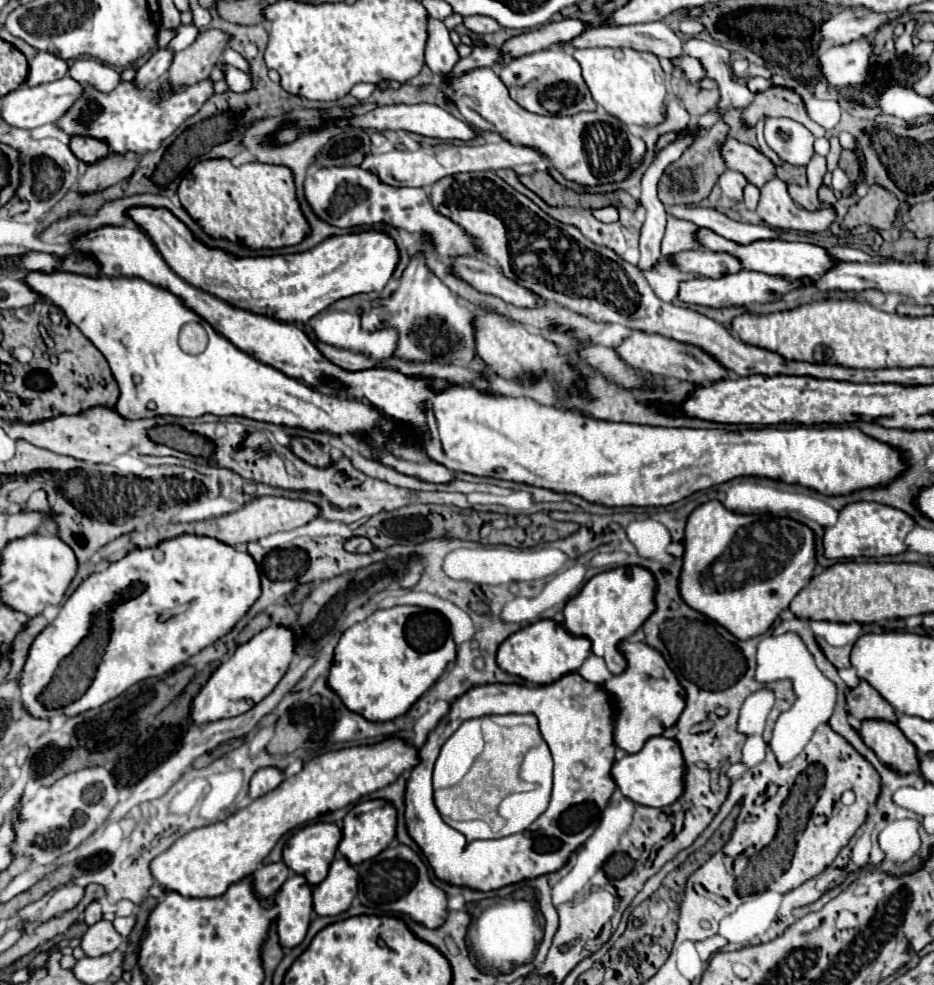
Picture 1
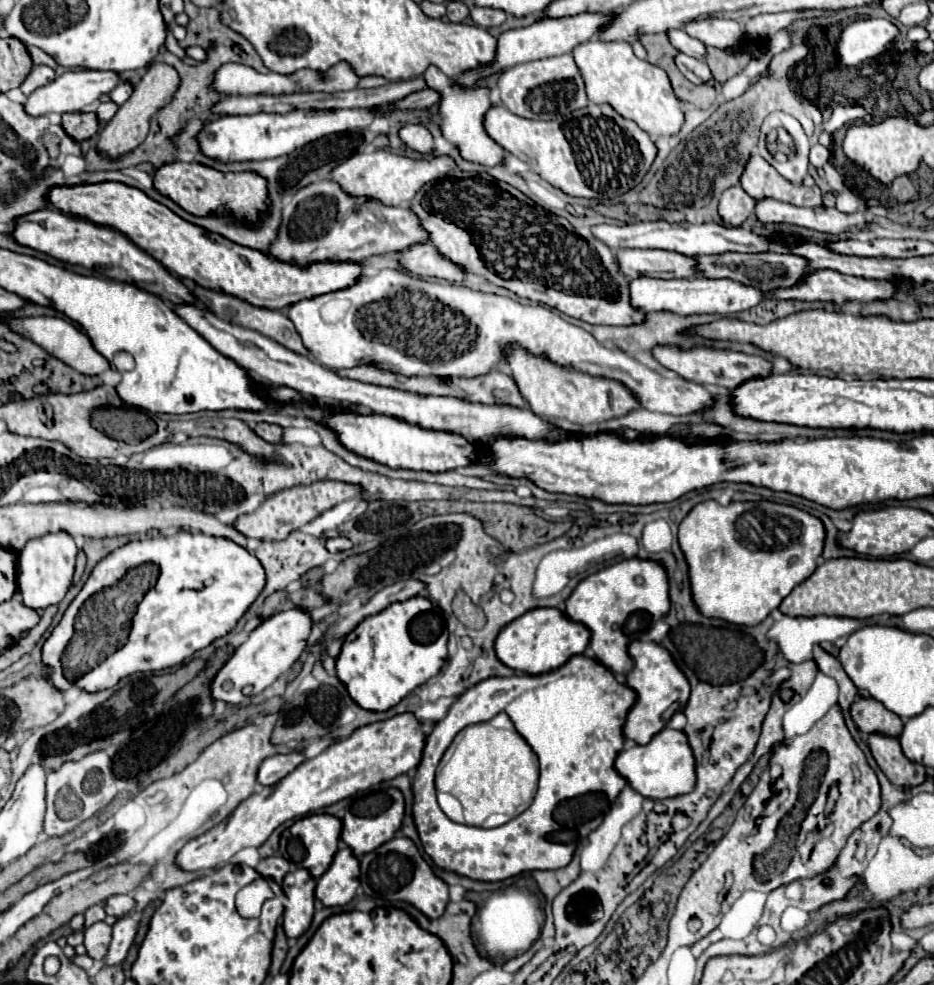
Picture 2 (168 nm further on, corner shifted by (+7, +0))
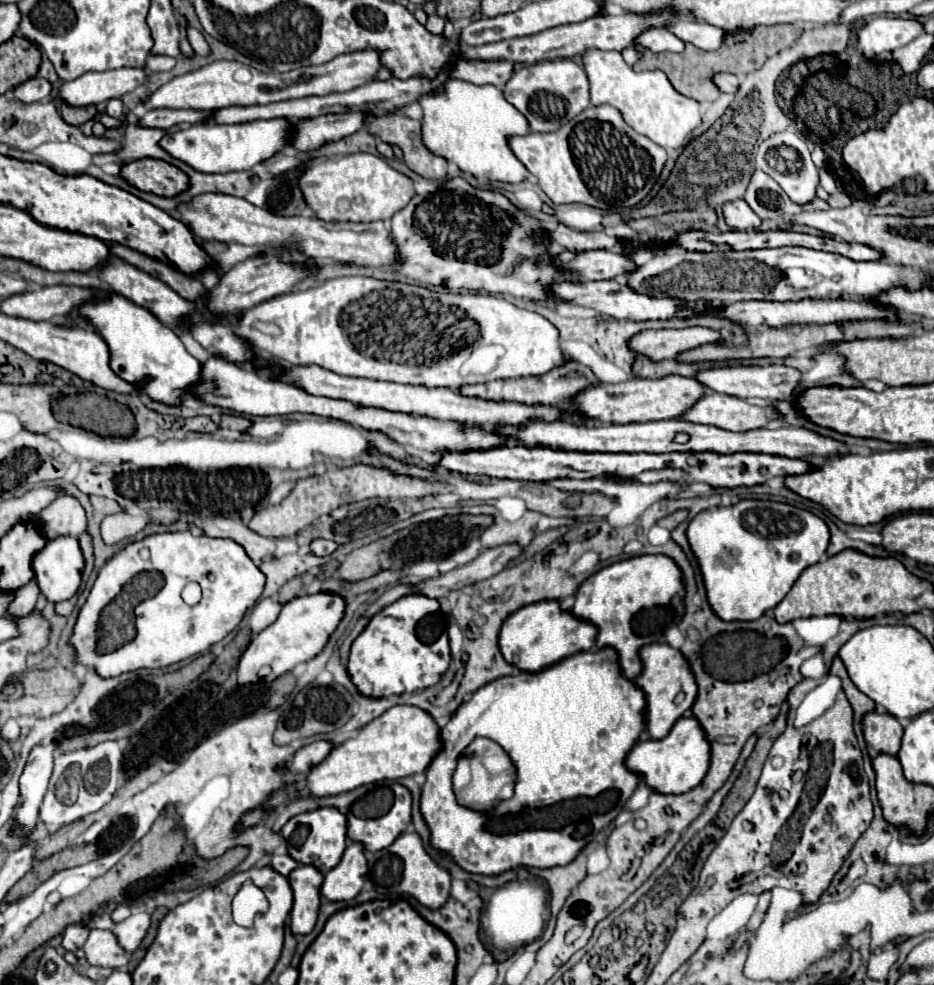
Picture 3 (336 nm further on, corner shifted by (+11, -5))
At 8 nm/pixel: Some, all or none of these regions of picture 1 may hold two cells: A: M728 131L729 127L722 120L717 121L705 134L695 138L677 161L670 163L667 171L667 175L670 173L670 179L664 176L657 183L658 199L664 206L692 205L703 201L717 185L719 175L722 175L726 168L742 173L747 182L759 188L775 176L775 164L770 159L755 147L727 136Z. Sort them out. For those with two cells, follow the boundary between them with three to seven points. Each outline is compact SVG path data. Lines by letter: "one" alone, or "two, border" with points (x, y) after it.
A: two, border (726, 135), (718, 148), (718, 153), (726, 167)

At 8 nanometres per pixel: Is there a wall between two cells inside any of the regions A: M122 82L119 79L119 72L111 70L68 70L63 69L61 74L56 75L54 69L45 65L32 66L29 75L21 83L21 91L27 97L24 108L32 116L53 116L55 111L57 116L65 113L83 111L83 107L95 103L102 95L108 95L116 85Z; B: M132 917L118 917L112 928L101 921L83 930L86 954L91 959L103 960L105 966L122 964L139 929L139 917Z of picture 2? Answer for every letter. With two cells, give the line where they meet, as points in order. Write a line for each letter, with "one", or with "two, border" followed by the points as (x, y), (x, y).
A: two, border (57, 75), (50, 82), (39, 86), (27, 96)
B: two, border (112, 928), (111, 939), (104, 960)

